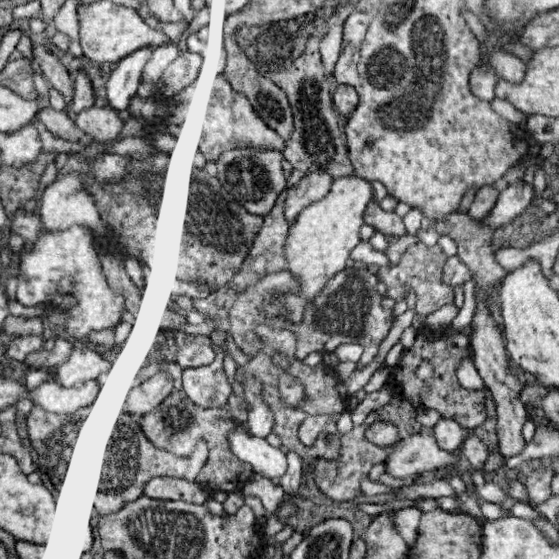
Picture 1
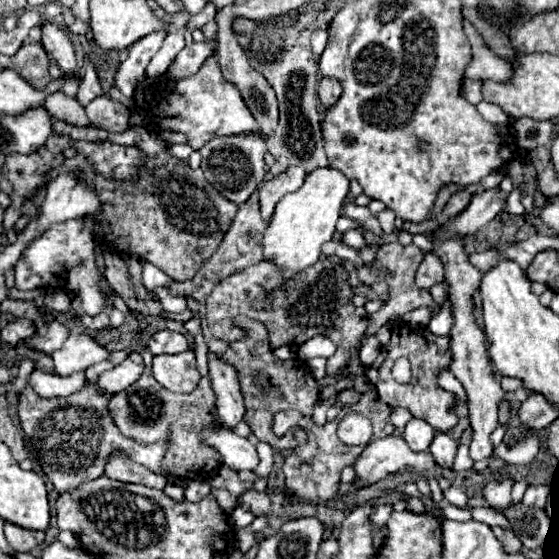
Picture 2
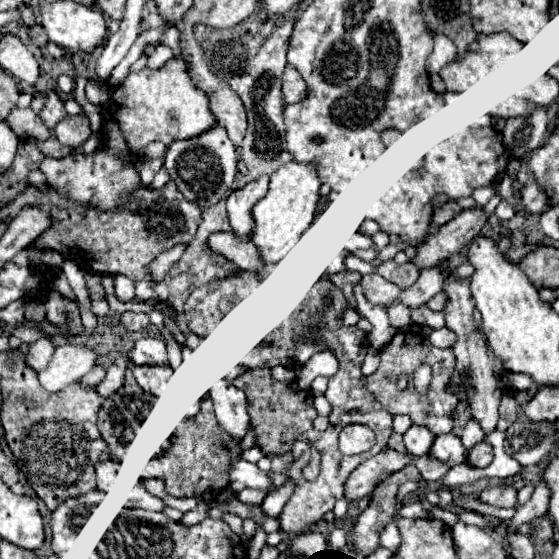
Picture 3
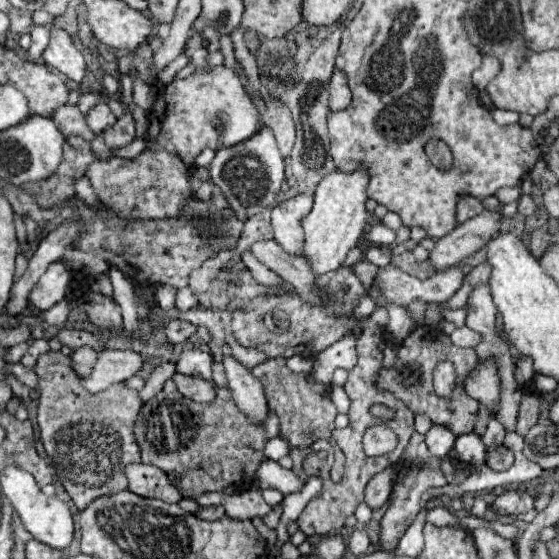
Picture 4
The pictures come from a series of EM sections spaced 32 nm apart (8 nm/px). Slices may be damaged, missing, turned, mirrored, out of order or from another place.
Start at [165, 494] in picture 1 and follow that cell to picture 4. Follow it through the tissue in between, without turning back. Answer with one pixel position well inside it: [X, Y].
[147, 480]

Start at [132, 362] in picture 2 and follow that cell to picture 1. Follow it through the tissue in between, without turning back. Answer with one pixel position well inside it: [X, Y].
[143, 399]

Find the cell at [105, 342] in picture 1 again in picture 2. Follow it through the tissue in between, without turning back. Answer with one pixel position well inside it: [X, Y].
[99, 322]

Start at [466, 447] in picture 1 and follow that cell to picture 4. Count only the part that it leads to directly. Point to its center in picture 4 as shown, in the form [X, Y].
[470, 448]

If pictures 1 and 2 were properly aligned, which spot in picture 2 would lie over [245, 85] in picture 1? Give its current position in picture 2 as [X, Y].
[236, 77]

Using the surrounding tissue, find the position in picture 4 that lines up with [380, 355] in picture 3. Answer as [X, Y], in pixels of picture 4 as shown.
[399, 351]

